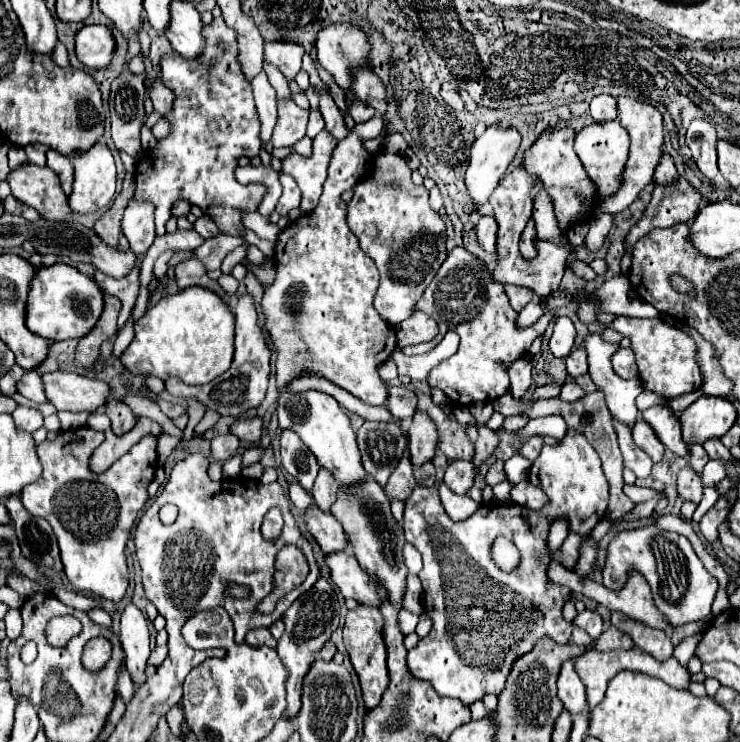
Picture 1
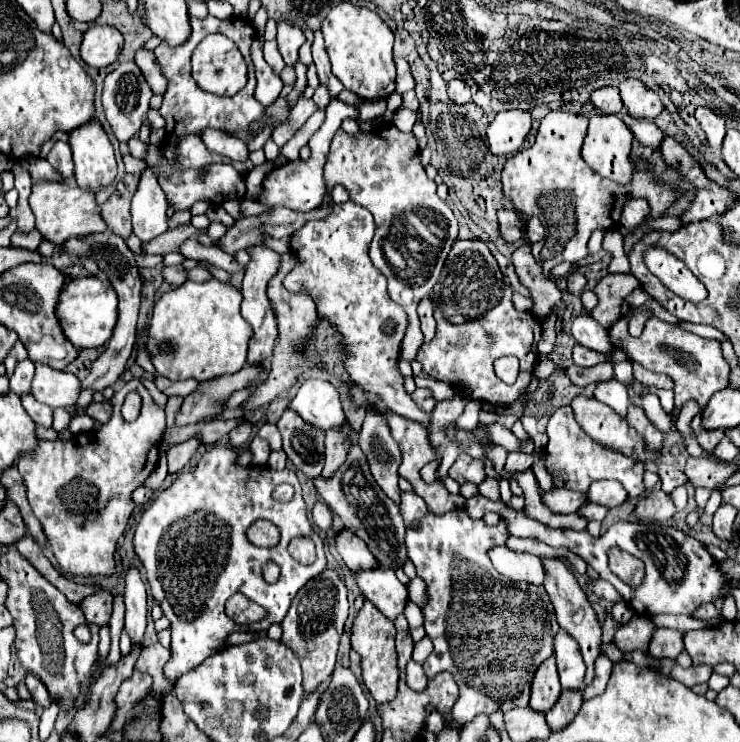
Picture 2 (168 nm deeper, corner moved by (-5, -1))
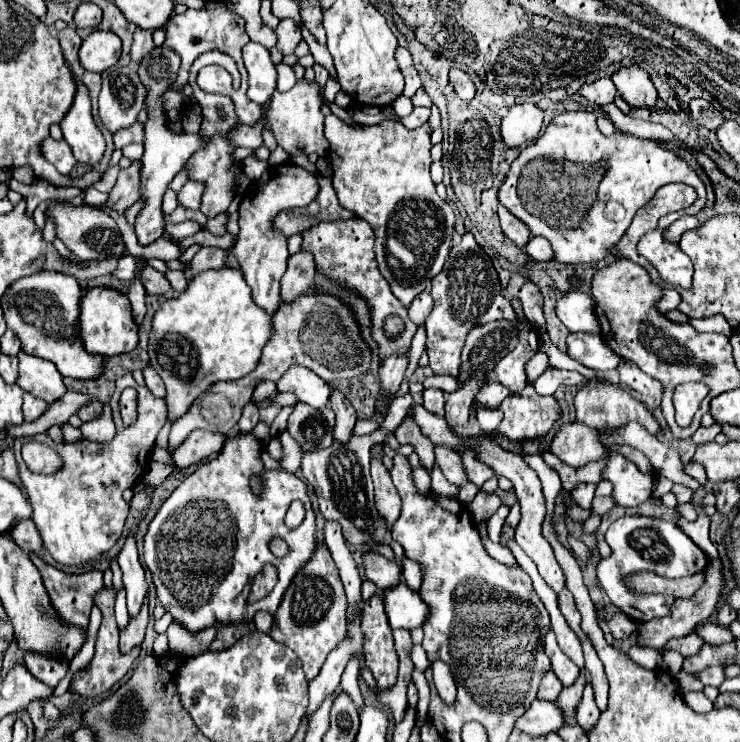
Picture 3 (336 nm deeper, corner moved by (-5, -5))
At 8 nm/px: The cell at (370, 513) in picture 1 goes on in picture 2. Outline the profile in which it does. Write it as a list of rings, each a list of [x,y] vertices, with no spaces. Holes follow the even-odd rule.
[[[357,434],[349,442],[345,464],[341,464],[341,468],[337,468],[333,478],[317,476],[317,478],[313,478],[313,484],[315,484],[317,492],[321,494],[321,498],[325,500],[325,504],[343,520],[345,528],[365,540],[365,544],[369,546],[373,556],[381,562],[381,566],[393,568],[395,562],[399,562],[399,564],[405,562],[405,558],[407,558],[405,524],[403,524],[403,518],[399,512],[399,504],[389,500],[385,496],[385,492],[377,486],[375,478],[369,472],[367,456],[363,454],[363,450],[357,442]]]

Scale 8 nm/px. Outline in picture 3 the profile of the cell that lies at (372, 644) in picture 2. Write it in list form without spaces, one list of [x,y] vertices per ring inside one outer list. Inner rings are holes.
[[[379,594],[365,602],[365,608],[361,612],[361,632],[365,664],[375,676],[377,692],[393,688],[393,684],[397,682],[399,660],[393,648],[391,628],[385,620],[385,610]]]

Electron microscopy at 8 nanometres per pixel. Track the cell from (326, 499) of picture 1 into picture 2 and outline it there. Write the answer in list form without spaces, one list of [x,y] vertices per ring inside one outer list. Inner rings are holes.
[[[345,420],[345,428],[337,428],[337,432],[327,432],[325,438],[325,468],[323,468],[323,476],[331,478],[333,472],[345,462],[347,458],[347,444],[345,440],[349,440],[351,436],[351,424]]]

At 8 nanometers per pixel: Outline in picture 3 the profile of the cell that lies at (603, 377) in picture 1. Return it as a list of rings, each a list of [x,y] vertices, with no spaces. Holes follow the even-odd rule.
[[[579,290],[567,292],[557,302],[557,316],[567,326],[569,332],[585,332],[585,334],[601,332],[595,306],[593,306],[593,298]]]

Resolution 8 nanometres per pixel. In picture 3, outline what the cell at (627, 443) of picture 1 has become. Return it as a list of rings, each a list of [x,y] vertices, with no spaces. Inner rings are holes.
[[[547,368],[535,382],[535,390],[539,394],[553,394],[557,390],[557,386],[571,386],[571,384],[577,384],[577,386],[583,386],[587,384],[587,378],[581,376],[579,372],[569,372],[569,370],[557,370],[557,368]]]

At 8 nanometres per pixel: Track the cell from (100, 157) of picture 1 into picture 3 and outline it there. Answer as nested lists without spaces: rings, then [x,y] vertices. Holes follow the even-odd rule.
[[[77,80],[77,88],[79,90],[75,96],[75,104],[69,110],[69,116],[61,120],[61,130],[73,150],[75,160],[93,170],[103,160],[105,138],[93,120],[87,88],[79,80]]]

